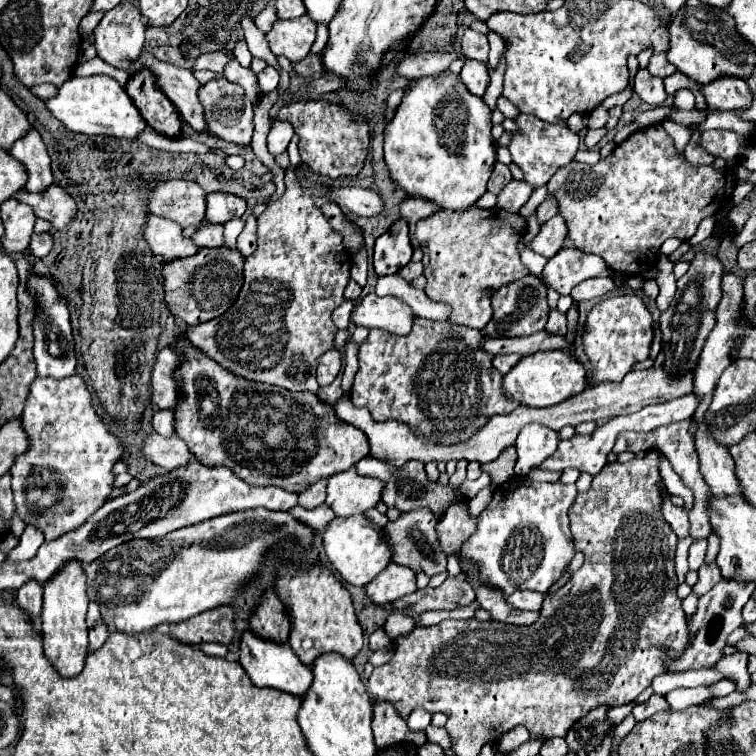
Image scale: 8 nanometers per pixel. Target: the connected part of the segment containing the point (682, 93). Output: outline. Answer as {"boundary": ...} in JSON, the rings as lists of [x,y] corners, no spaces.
{"boundary":[[[678,89],[674,93],[674,105],[678,109],[692,109],[692,105],[694,105],[694,93],[690,89]]]}

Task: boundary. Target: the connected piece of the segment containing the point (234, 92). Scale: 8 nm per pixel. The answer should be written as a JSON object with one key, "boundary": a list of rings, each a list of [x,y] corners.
{"boundary":[[[216,77],[212,81],[208,81],[206,85],[202,85],[198,89],[198,97],[200,103],[204,107],[204,117],[208,121],[208,131],[224,141],[236,143],[236,145],[248,145],[252,139],[252,103],[248,101],[248,97],[244,95],[244,89],[240,89],[238,85],[226,81],[224,77]]]}

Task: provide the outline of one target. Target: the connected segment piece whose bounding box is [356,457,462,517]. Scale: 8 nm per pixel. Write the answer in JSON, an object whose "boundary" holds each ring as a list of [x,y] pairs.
{"boundary":[[[364,457],[362,461],[356,463],[356,471],[360,475],[368,475],[368,477],[376,477],[384,483],[384,489],[382,489],[382,501],[386,503],[386,507],[394,507],[394,509],[400,509],[402,513],[406,511],[414,511],[418,507],[430,507],[432,513],[436,517],[440,517],[444,513],[444,509],[448,509],[452,505],[452,501],[456,499],[462,499],[458,497],[460,489],[456,487],[442,487],[438,483],[430,483],[426,479],[426,471],[424,471],[424,463],[420,461],[408,461],[408,465],[402,465],[400,469],[392,469],[392,465],[384,465],[384,461],[376,461],[374,457]]]}

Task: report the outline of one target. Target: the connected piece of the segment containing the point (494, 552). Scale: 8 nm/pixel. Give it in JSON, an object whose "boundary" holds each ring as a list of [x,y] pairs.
{"boundary":[[[512,477],[502,483],[488,507],[480,513],[476,533],[464,543],[464,557],[480,565],[480,575],[492,587],[510,595],[518,589],[548,593],[570,565],[576,549],[568,527],[568,509],[576,501],[576,485],[532,483],[528,477]]]}

